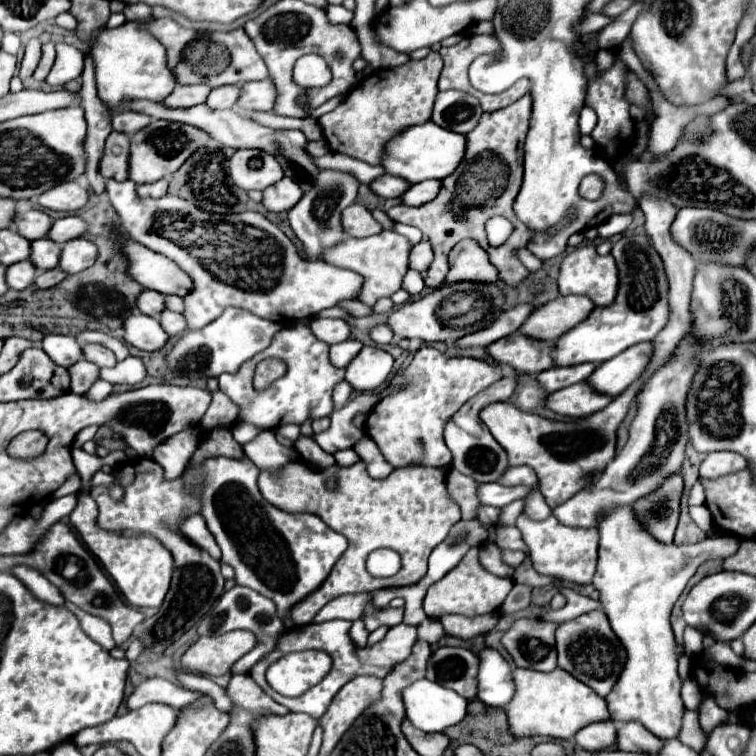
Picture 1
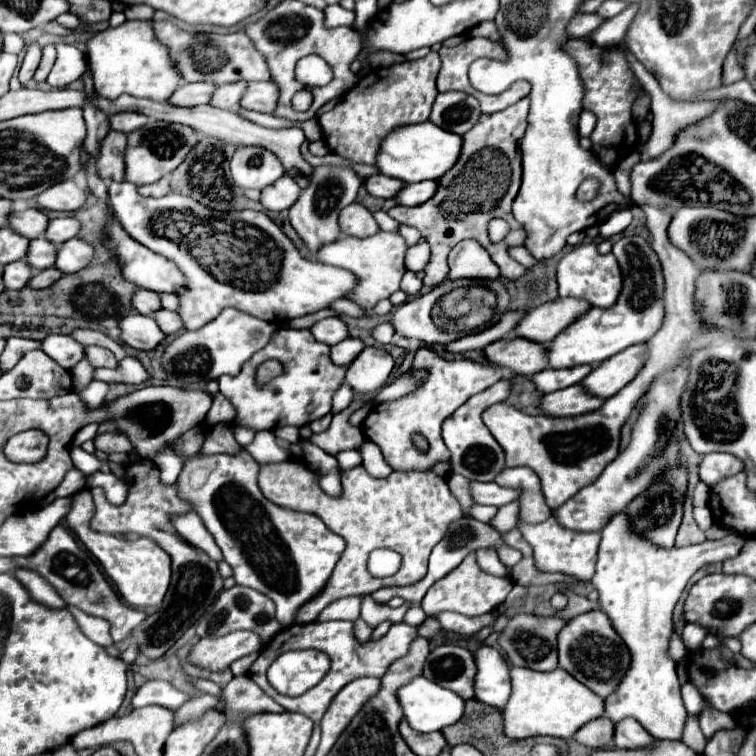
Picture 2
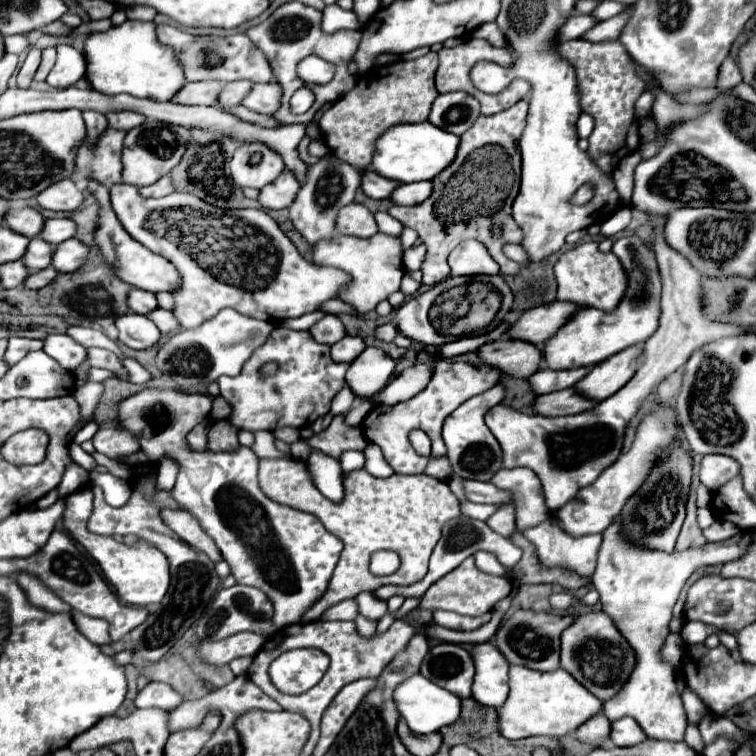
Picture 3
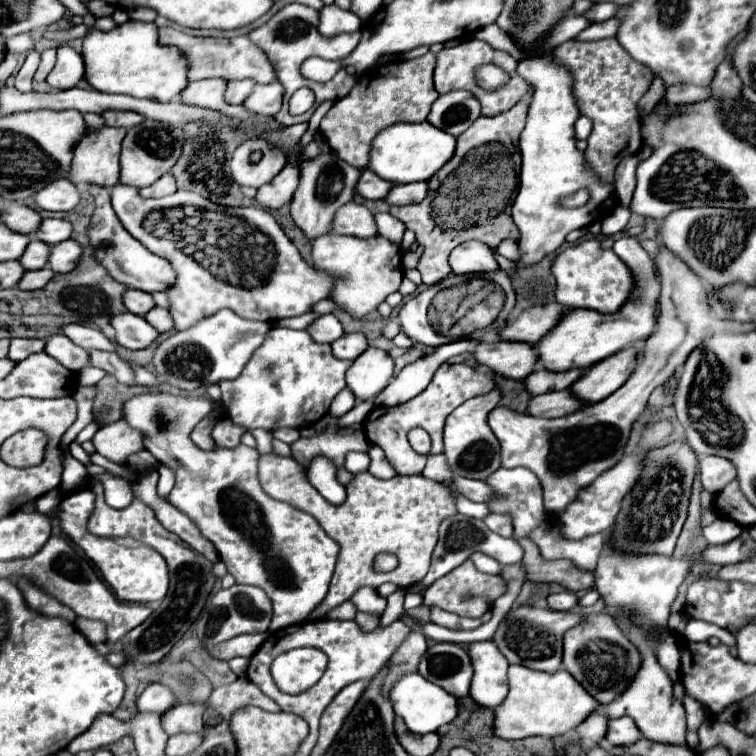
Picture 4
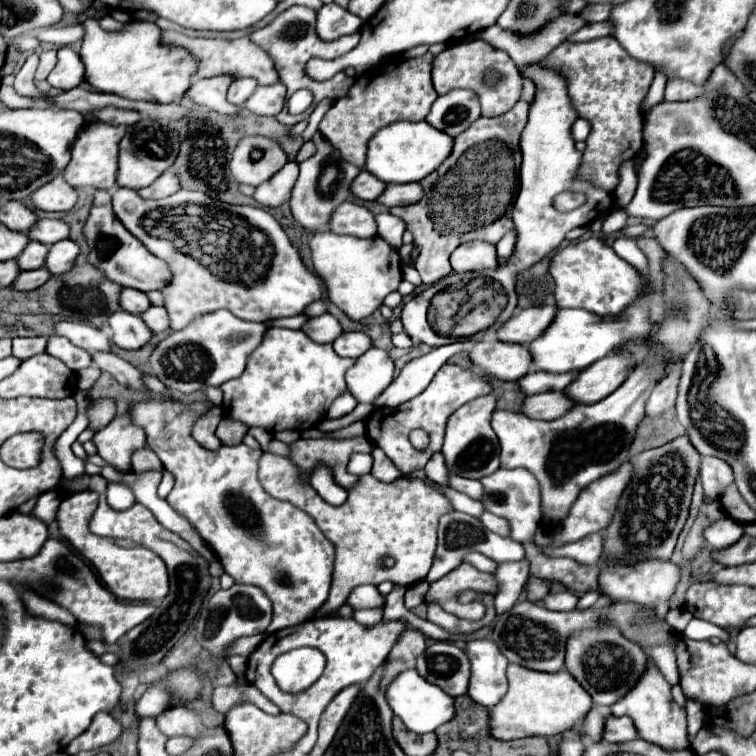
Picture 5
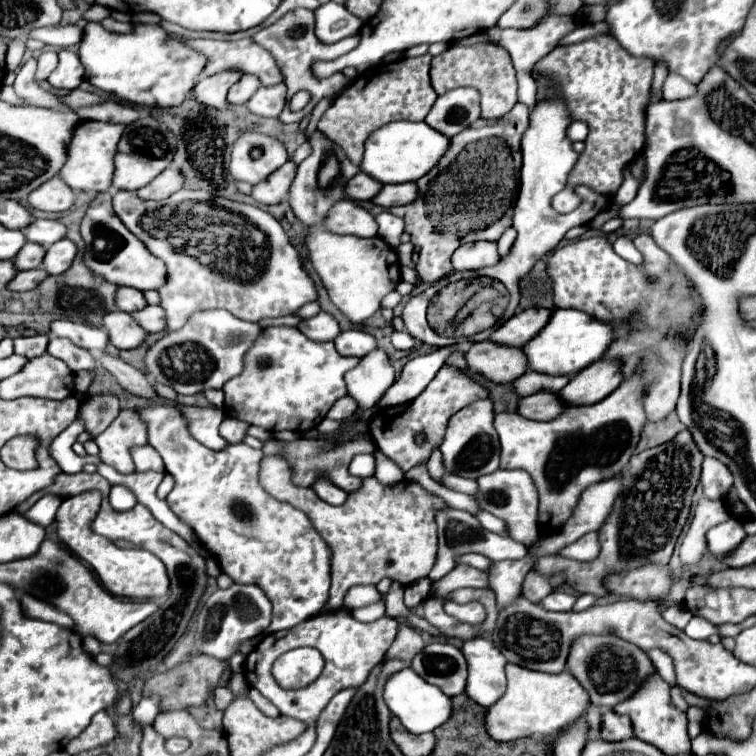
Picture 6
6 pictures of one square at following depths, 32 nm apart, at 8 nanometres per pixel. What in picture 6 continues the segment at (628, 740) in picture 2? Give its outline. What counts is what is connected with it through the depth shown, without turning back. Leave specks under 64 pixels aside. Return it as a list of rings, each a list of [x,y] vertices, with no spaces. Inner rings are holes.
[[[608,710],[602,714],[602,724],[600,724],[600,738],[608,742],[618,742],[632,738],[632,722],[628,716],[620,716],[614,710]]]

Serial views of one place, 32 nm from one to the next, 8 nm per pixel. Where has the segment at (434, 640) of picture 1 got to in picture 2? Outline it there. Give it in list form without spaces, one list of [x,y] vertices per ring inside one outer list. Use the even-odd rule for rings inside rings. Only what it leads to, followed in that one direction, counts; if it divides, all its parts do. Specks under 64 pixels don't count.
[[[426,618],[418,628],[418,634],[426,636],[428,640],[434,640],[438,636],[438,632],[440,632],[440,624],[436,618]]]

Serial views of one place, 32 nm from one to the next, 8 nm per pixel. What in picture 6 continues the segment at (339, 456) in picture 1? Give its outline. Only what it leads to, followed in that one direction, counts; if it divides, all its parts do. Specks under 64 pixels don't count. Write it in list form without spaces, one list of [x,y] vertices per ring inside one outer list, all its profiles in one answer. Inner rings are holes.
[[[360,454],[360,456],[354,456],[352,462],[350,462],[350,474],[358,476],[358,478],[370,478],[374,476],[374,466],[376,466],[376,460],[374,460],[374,454]]]

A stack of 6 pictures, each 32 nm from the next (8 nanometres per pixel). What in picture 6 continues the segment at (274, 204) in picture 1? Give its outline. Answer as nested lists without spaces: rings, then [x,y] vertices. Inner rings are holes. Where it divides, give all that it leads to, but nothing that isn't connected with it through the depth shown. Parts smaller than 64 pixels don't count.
[[[288,160],[284,166],[272,172],[266,180],[258,182],[252,188],[250,196],[260,204],[278,204],[288,198],[288,188],[290,188],[290,182],[294,180],[294,174],[296,174],[296,166]]]

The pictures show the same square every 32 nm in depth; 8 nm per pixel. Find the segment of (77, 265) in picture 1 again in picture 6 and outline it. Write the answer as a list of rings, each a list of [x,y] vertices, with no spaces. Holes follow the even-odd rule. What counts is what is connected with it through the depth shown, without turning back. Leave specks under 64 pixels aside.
[[[66,238],[58,240],[46,250],[46,256],[42,260],[42,268],[48,274],[62,274],[70,268],[70,262],[74,260],[74,256],[76,256],[76,244],[72,244]]]

